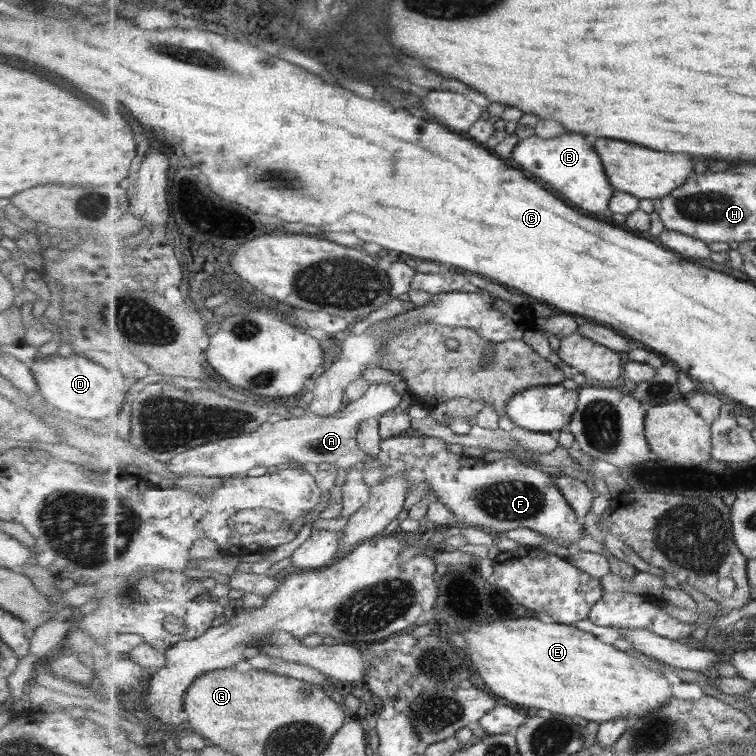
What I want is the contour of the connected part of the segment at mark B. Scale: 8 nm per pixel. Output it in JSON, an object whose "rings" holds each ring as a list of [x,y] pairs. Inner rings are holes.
{"rings":[[[565,134],[553,140],[545,140],[540,136],[527,137],[515,147],[513,159],[517,168],[541,178],[553,190],[561,192],[563,200],[582,212],[601,214],[610,210],[610,200],[617,190],[613,188],[596,148],[585,142],[583,134]]]}

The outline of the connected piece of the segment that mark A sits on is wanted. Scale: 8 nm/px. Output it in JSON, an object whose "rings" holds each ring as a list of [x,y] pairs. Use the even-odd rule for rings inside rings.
{"rings":[[[373,384],[366,390],[366,393],[359,397],[356,401],[346,402],[344,409],[333,416],[319,416],[318,414],[305,412],[300,417],[289,417],[288,419],[282,419],[274,423],[265,422],[263,426],[259,427],[259,430],[242,434],[239,438],[222,438],[217,442],[210,442],[209,444],[203,444],[203,446],[197,446],[197,448],[191,448],[187,452],[177,453],[168,465],[169,470],[172,473],[195,475],[195,476],[208,476],[208,477],[247,477],[247,472],[253,470],[253,468],[287,468],[290,466],[290,462],[298,462],[298,464],[308,464],[310,462],[315,465],[325,462],[327,464],[333,464],[345,470],[350,470],[352,466],[362,465],[365,461],[372,461],[377,456],[370,456],[367,454],[358,443],[357,435],[360,426],[366,420],[371,418],[381,418],[385,412],[397,408],[397,404],[401,402],[401,392],[395,391],[395,385],[385,384]]]}

